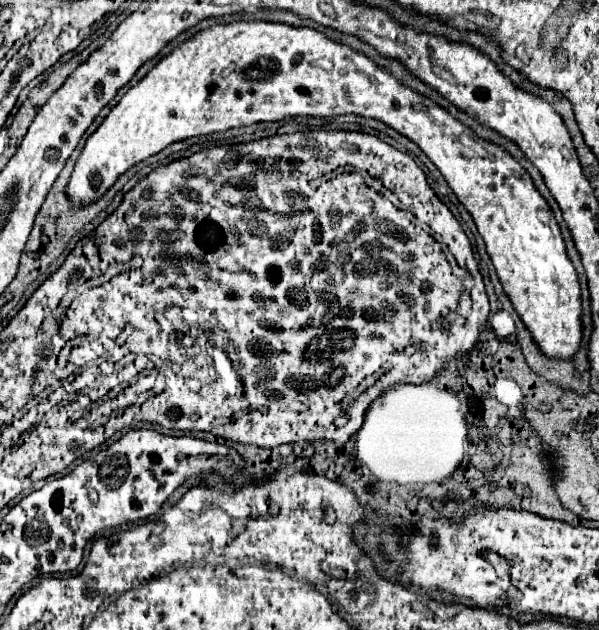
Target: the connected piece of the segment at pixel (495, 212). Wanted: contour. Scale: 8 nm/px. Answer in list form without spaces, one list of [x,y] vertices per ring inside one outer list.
[[[238,20],[216,24],[200,30],[186,42],[178,44],[162,58],[136,86],[132,86],[120,102],[110,110],[96,132],[86,140],[86,146],[76,162],[70,178],[68,194],[72,204],[96,202],[116,182],[116,178],[140,160],[164,150],[176,140],[224,132],[228,128],[250,126],[262,120],[284,120],[288,116],[338,116],[358,114],[380,120],[406,138],[434,162],[458,200],[466,206],[476,222],[486,250],[496,268],[496,274],[508,294],[514,310],[528,328],[538,350],[552,360],[574,360],[582,344],[582,294],[578,272],[566,254],[566,242],[548,202],[536,190],[530,174],[520,162],[500,144],[478,138],[448,110],[430,98],[396,80],[392,72],[380,68],[370,56],[352,50],[350,46],[324,36],[310,26],[290,26],[282,22]]]

